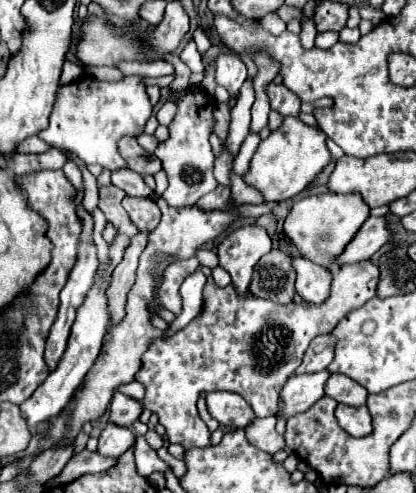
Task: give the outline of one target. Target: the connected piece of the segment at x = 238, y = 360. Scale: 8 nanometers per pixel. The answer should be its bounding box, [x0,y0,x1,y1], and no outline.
[135,262,379,450]

